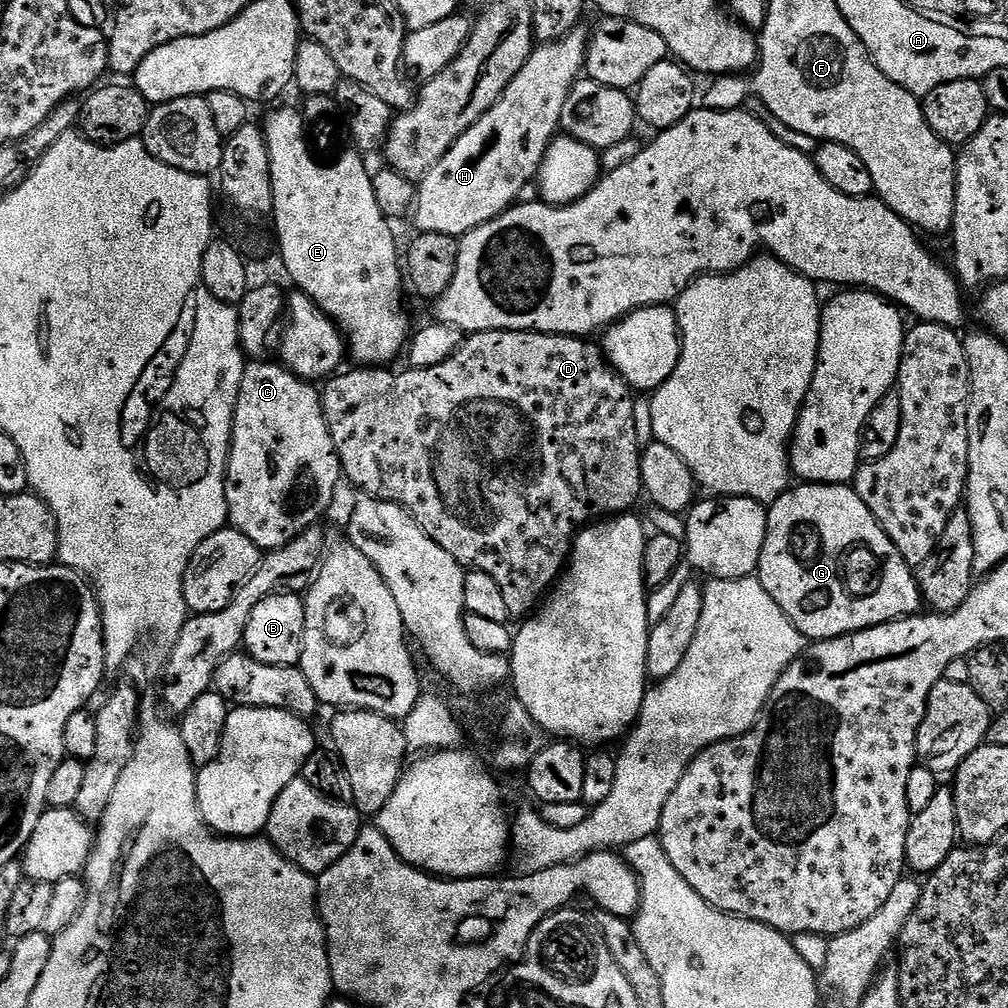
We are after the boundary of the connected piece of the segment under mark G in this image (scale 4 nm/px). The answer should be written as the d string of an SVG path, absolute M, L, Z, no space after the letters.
M800 482L795 486L789 487L788 491L781 494L772 503L768 508L766 542L762 546L758 578L762 582L762 586L766 586L766 594L770 594L770 598L774 598L774 602L778 602L778 606L782 606L782 610L794 622L794 626L805 638L812 642L833 640L839 636L849 636L851 632L861 632L891 620L902 620L905 616L917 615L922 608L920 585L916 582L915 571L905 562L902 554L898 554L894 542L890 542L890 538L884 533L882 526L874 518L874 514L870 514L866 502L862 502L862 498L858 498L855 487L848 484L810 484Z

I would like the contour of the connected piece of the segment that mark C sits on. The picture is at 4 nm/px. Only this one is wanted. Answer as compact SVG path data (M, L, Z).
M256 358L245 363L242 386L232 419L232 445L228 451L228 473L224 476L228 524L236 528L261 550L281 548L298 534L319 525L328 512L336 487L342 484L340 459L322 410L315 383L295 376L279 362Z

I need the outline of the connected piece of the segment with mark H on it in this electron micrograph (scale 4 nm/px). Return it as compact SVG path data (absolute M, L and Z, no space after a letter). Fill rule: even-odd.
M577 26L560 40L533 47L530 58L526 58L526 66L514 74L498 102L494 102L494 106L490 106L490 110L486 110L486 114L482 114L478 122L466 130L466 134L459 136L448 153L419 180L416 202L410 213L411 219L416 219L415 227L419 231L459 238L490 222L495 216L501 216L521 199L520 191L531 180L533 183L537 179L542 158L560 128L560 115L562 106L566 106L568 92L584 72L589 35L587 27Z

